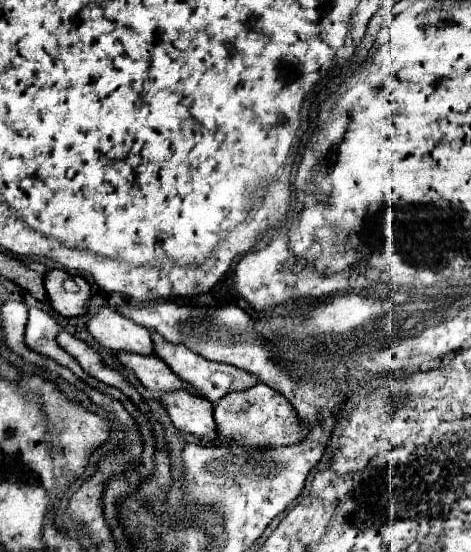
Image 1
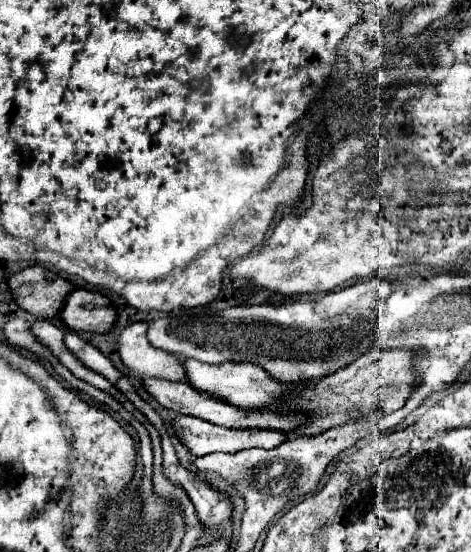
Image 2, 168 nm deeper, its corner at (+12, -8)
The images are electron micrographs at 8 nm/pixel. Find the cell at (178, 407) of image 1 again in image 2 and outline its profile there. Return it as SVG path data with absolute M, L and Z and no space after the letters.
M178 414L174 420L178 438L190 448L194 456L206 456L212 452L238 452L244 448L276 448L288 440L276 430L232 430L220 428L206 420Z

